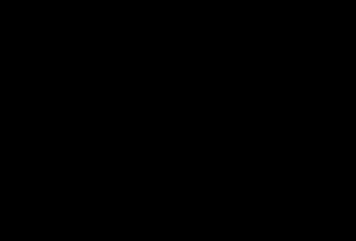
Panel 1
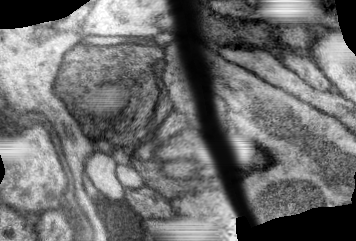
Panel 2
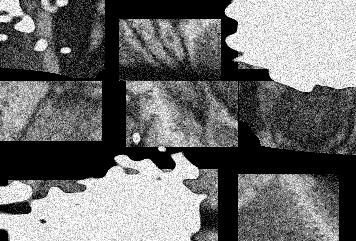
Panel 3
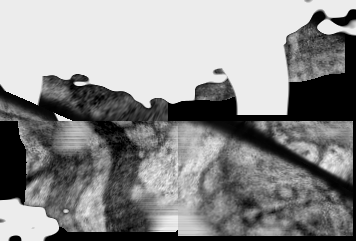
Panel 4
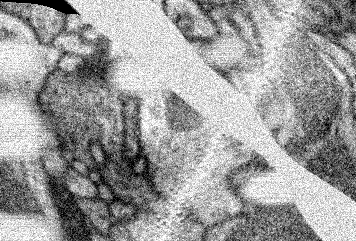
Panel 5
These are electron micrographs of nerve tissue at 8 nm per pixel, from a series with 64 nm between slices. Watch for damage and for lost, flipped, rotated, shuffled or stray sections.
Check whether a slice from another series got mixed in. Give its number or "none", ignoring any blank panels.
none

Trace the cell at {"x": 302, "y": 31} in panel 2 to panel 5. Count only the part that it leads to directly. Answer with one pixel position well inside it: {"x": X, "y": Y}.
{"x": 351, "y": 41}

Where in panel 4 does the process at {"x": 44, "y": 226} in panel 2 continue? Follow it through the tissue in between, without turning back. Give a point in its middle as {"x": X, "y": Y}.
{"x": 33, "y": 200}

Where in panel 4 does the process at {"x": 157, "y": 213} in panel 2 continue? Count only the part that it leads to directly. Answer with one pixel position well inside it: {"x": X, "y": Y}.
{"x": 145, "y": 136}

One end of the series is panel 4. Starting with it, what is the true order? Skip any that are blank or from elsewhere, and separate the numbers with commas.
4, 5, 3, 2

